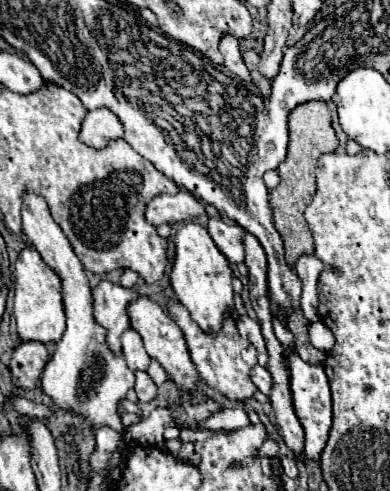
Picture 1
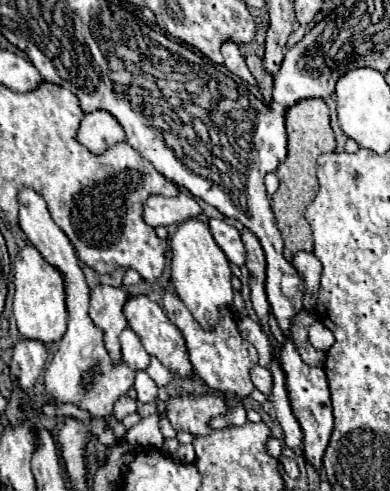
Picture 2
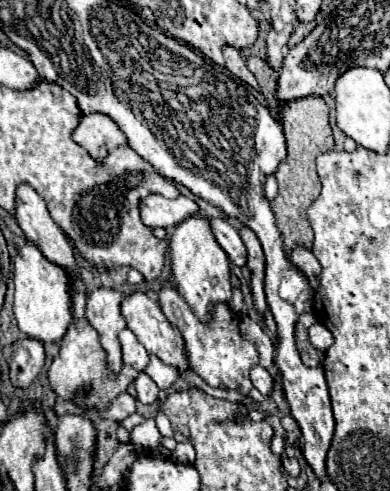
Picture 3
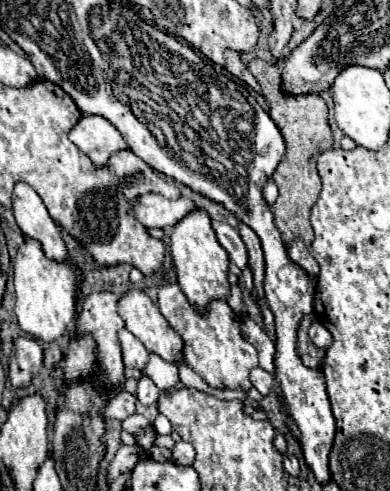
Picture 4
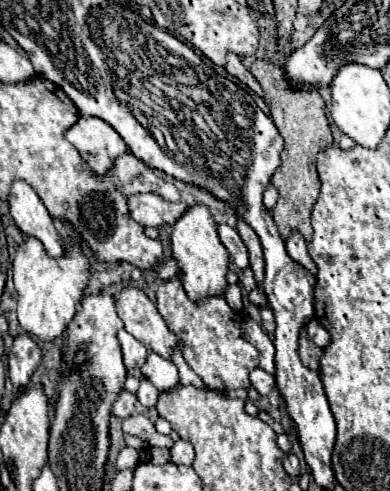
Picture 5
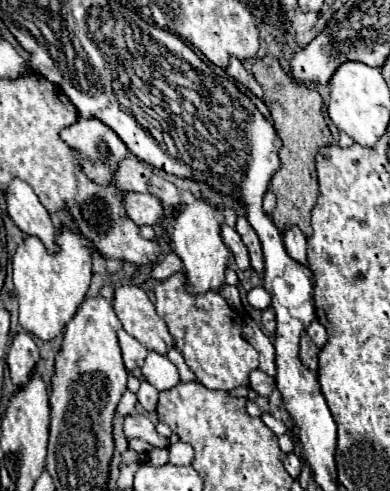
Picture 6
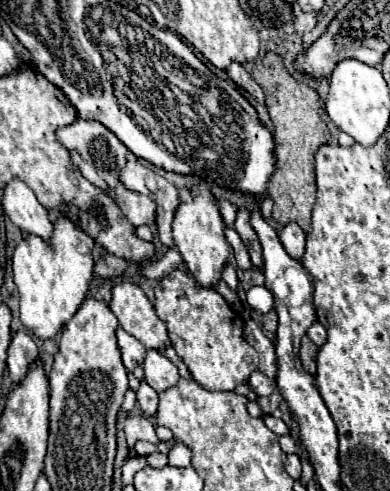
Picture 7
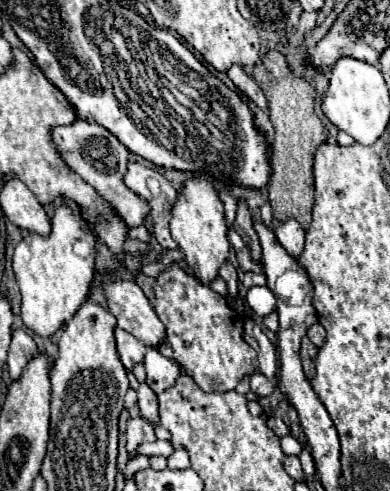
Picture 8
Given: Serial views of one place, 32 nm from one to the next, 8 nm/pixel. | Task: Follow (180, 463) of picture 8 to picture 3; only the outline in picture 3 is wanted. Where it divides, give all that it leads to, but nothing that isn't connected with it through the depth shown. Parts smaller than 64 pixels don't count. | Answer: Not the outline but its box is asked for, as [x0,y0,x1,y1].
[172,444,194,464]

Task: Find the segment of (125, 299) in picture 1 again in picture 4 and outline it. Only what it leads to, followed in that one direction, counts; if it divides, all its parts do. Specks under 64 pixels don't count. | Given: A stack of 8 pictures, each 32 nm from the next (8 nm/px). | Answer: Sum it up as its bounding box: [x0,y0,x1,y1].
[74,290,124,380]

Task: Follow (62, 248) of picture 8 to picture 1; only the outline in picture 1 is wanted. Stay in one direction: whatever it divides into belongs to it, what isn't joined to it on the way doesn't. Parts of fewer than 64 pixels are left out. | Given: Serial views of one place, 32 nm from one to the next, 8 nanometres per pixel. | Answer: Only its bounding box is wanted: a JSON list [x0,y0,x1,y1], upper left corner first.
[14,248,64,344]

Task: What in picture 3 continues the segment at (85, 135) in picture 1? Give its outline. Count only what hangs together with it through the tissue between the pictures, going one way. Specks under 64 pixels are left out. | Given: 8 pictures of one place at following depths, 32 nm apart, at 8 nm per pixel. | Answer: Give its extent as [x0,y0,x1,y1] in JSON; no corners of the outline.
[72,112,126,160]

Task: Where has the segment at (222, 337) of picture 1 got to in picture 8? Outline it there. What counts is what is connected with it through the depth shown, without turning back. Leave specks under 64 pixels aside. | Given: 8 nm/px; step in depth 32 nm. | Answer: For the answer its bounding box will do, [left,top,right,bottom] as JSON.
[154,264,258,392]

